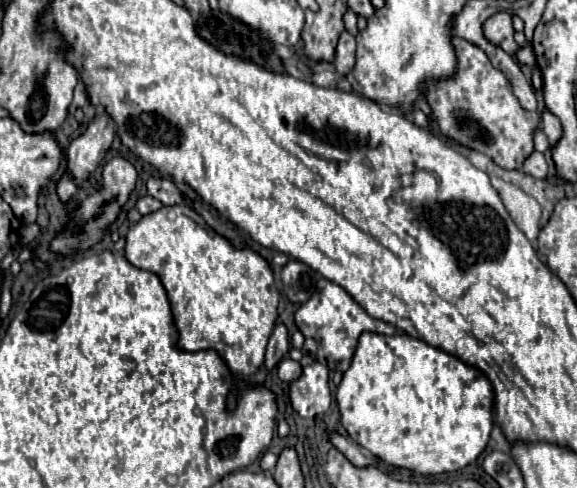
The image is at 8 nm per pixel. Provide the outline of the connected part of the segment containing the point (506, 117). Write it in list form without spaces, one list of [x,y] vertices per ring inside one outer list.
[[[458,36],[454,38],[454,46],[456,46],[456,56],[458,56],[458,72],[450,80],[430,84],[430,88],[426,90],[426,100],[432,106],[432,120],[440,126],[444,136],[456,140],[458,144],[490,156],[502,168],[520,170],[524,160],[534,152],[534,130],[538,130],[540,126],[540,116],[520,106],[506,74],[502,74],[502,70],[496,70],[490,64],[488,56],[478,46]]]

